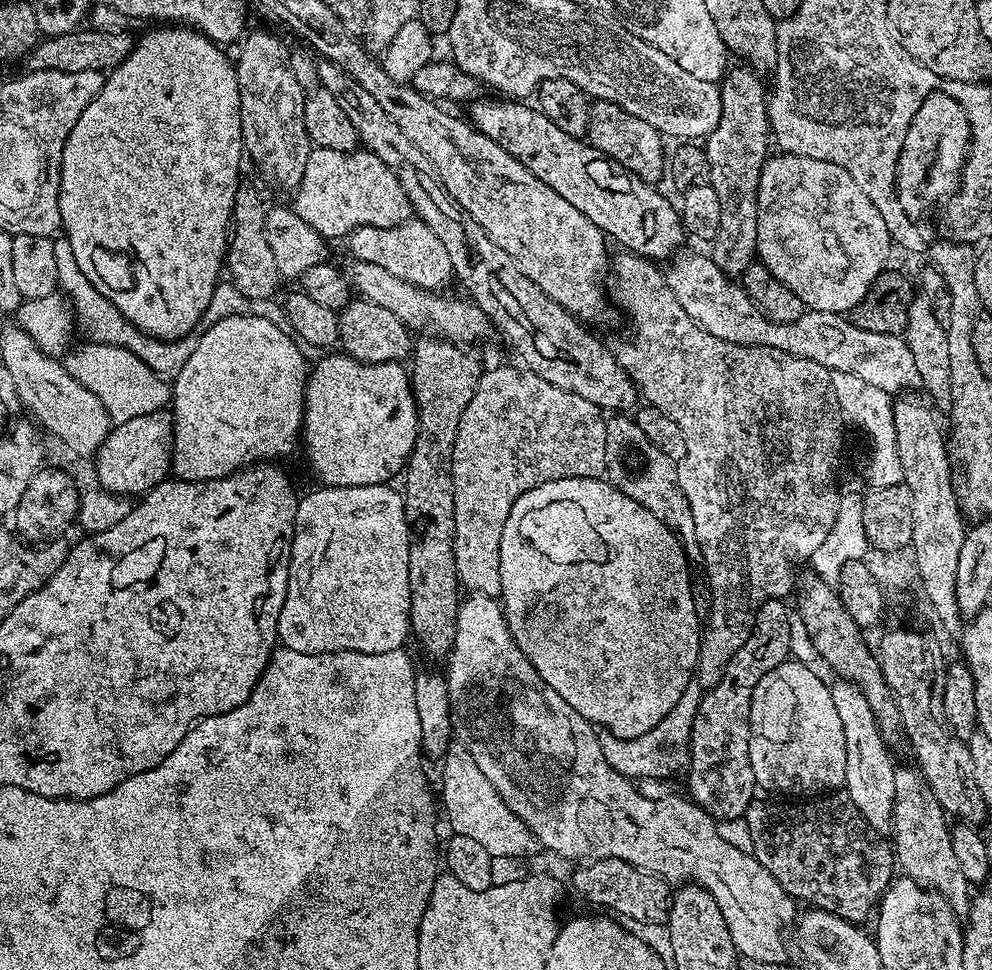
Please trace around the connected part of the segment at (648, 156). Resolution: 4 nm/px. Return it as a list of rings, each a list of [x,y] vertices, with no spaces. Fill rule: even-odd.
[[[596,100],[590,110],[590,122],[586,137],[602,154],[616,160],[633,176],[642,178],[647,184],[655,185],[656,179],[666,172],[666,152],[664,156],[665,137],[650,122],[642,122],[642,118],[634,118],[634,114],[626,114],[622,106],[614,102]]]

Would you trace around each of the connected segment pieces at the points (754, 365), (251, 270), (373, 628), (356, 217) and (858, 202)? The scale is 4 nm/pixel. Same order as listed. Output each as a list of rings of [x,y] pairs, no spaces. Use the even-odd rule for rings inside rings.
[[[620,250],[611,257],[610,260],[610,276],[616,280],[616,292],[614,288],[614,300],[620,303],[622,311],[628,315],[628,320],[632,323],[632,337],[624,340],[620,345],[615,345],[614,355],[617,362],[622,366],[622,370],[626,370],[626,374],[631,376],[632,381],[636,383],[639,395],[644,396],[651,407],[659,410],[671,423],[678,426],[678,430],[682,430],[682,438],[686,442],[686,454],[682,454],[682,458],[676,465],[676,473],[678,474],[678,486],[682,486],[682,494],[686,494],[686,502],[690,502],[690,514],[694,514],[694,534],[698,534],[698,546],[702,550],[702,569],[703,575],[708,581],[708,593],[710,594],[710,610],[706,617],[706,623],[702,628],[700,638],[700,653],[698,654],[698,662],[696,663],[696,671],[694,678],[699,682],[704,690],[711,690],[722,678],[722,674],[726,670],[726,666],[730,666],[730,658],[734,658],[734,654],[738,654],[738,650],[742,650],[742,646],[746,642],[746,638],[750,638],[750,634],[754,630],[754,618],[756,611],[762,606],[762,602],[767,600],[784,600],[792,592],[792,555],[795,552],[801,552],[804,558],[811,558],[814,550],[818,550],[818,546],[822,546],[822,542],[826,542],[826,534],[830,534],[830,526],[834,526],[834,518],[838,518],[838,506],[840,505],[840,497],[842,488],[836,485],[836,475],[840,472],[840,455],[844,452],[844,424],[846,425],[846,417],[841,412],[838,404],[837,395],[834,394],[834,385],[831,381],[833,373],[828,371],[826,366],[818,366],[818,362],[810,362],[810,358],[798,358],[794,354],[786,354],[782,350],[774,350],[770,346],[738,346],[734,342],[722,342],[722,338],[714,338],[714,334],[706,334],[706,330],[702,330],[702,326],[698,326],[694,322],[694,318],[690,318],[690,314],[686,314],[686,310],[682,310],[682,306],[678,302],[678,298],[674,298],[674,290],[670,290],[667,275],[663,271],[660,272],[655,263],[646,259],[645,256],[637,256],[636,253],[627,250]]]
[[[242,182],[234,194],[234,210],[228,238],[226,253],[226,272],[233,284],[248,300],[270,300],[277,294],[276,287],[282,283],[278,265],[274,262],[274,254],[266,242],[264,233],[264,213],[266,203],[254,185]]]
[[[388,484],[374,486],[354,486],[353,488],[330,488],[316,486],[313,492],[299,497],[296,506],[296,521],[292,535],[292,557],[288,563],[288,589],[286,602],[282,602],[282,610],[278,614],[276,627],[277,641],[290,650],[298,650],[298,654],[314,654],[321,656],[323,652],[345,652],[354,650],[362,654],[386,654],[386,650],[398,650],[410,640],[410,542],[412,534],[408,519],[404,513],[404,498]]]
[[[313,147],[294,195],[296,197],[290,201],[292,211],[325,238],[344,238],[362,226],[398,226],[413,215],[410,198],[406,198],[406,190],[402,190],[398,178],[394,178],[382,158],[367,150],[343,152]]]
[[[789,152],[769,155],[756,191],[756,217],[759,263],[765,264],[778,282],[790,286],[790,290],[802,298],[805,309],[851,313],[852,308],[866,298],[866,290],[870,290],[874,278],[889,267],[888,255],[892,252],[894,241],[890,230],[886,230],[886,222],[882,222],[882,214],[878,214],[878,206],[866,198],[850,174],[846,174],[842,166],[834,166],[834,162],[802,158]]]

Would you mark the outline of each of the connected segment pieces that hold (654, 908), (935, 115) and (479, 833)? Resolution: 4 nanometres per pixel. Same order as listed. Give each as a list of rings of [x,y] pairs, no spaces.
[[[618,858],[584,862],[577,868],[580,869],[572,876],[572,888],[586,903],[597,904],[600,907],[597,909],[607,910],[625,921],[633,920],[636,924],[667,925],[668,911],[672,905],[669,881],[643,872],[641,868]]]
[[[931,92],[922,106],[918,106],[918,114],[914,114],[906,130],[906,138],[902,142],[900,157],[896,163],[896,196],[906,215],[913,218],[926,215],[935,204],[943,205],[961,187],[964,161],[968,158],[971,142],[972,127],[966,118],[966,110],[962,110],[962,106],[958,106],[958,102],[954,102],[954,98],[950,98],[945,92]]]
[[[459,742],[449,743],[442,761],[444,769],[440,772],[440,792],[438,788],[438,796],[442,801],[442,812],[448,815],[448,824],[453,833],[465,835],[474,838],[479,845],[483,845],[489,854],[494,856],[505,856],[506,858],[529,858],[535,852],[538,852],[536,843],[536,835],[522,822],[522,818],[518,818],[518,814],[514,814],[506,806],[506,802],[502,802],[502,798],[498,794],[498,790],[494,790],[494,786],[490,786],[490,782],[486,780],[486,774],[482,774],[482,770],[478,770],[478,766],[474,762],[474,758],[465,750],[464,745]]]

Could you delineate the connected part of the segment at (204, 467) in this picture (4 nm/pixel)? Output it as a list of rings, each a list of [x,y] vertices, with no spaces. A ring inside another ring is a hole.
[[[230,316],[207,325],[203,330],[205,331],[204,333],[201,331],[199,335],[196,336],[196,345],[190,354],[190,358],[186,358],[186,366],[182,366],[182,370],[171,381],[171,475],[177,480],[189,480],[190,482],[217,480],[223,476],[230,475],[231,472],[239,472],[241,468],[247,468],[257,462],[272,462],[277,459],[275,456],[288,456],[295,450],[295,448],[297,451],[298,445],[302,440],[302,429],[304,427],[304,387],[308,384],[310,364],[307,364],[307,362],[304,361],[305,349],[297,343],[294,339],[293,333],[285,330],[281,325],[270,322],[261,316]]]

